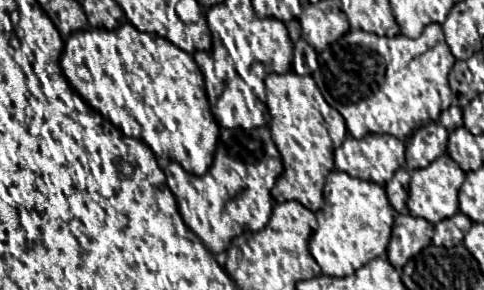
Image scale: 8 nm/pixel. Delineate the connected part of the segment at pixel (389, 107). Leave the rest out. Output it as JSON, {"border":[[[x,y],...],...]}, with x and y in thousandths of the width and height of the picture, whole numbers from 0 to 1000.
{"border":[[[907,83],[878,90],[870,131],[857,138],[833,117],[800,131],[800,214],[779,179],[779,131],[783,124],[767,110],[721,103],[700,145],[659,186],[671,234],[684,248],[671,255],[671,283],[663,283],[663,221],[647,262],[676,359],[713,407],[717,448],[733,476],[758,455],[791,455],[837,490],[866,434],[903,421],[911,379],[932,366],[936,324],[926,255],[940,200],[919,152]]]}

